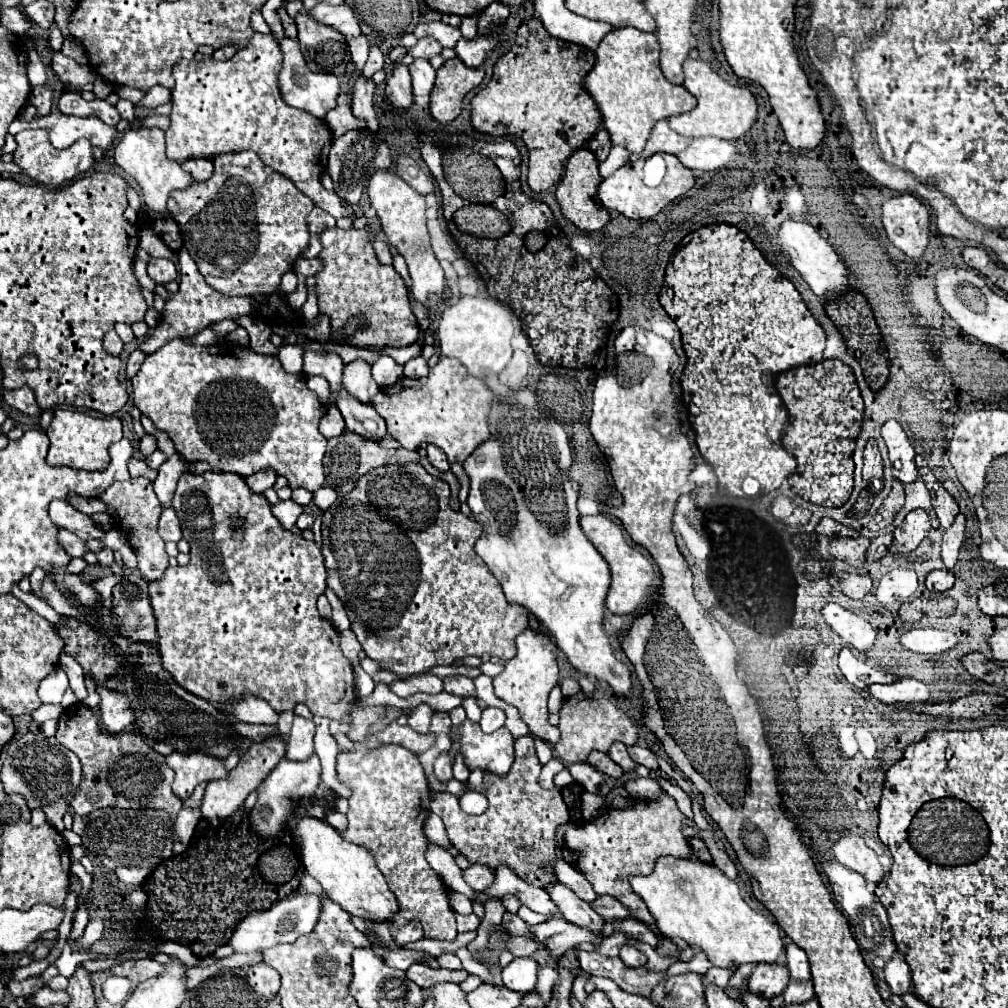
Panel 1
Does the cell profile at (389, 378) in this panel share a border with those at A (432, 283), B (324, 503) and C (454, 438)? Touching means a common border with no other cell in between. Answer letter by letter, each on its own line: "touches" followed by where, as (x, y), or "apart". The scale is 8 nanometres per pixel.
A: apart
B: apart
C: touches (394, 383)

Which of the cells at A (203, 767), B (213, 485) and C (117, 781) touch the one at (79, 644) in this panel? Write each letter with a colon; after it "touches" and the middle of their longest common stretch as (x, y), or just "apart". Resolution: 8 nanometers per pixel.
A: touches (199, 752)
B: touches (179, 684)
C: touches (142, 735)

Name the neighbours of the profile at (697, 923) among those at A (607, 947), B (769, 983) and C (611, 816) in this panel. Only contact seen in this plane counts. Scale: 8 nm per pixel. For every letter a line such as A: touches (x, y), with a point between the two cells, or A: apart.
A: apart
B: touches (769, 963)
C: touches (650, 873)

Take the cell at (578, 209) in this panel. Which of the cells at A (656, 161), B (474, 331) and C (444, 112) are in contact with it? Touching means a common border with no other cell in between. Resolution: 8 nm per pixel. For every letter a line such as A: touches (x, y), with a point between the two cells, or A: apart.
A: touches (598, 197)
B: apart
C: apart

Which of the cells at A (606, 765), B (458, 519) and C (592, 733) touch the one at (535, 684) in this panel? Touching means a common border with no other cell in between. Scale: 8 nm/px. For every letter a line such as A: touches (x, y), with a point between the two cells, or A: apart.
A: apart
B: touches (516, 645)
C: touches (560, 736)

